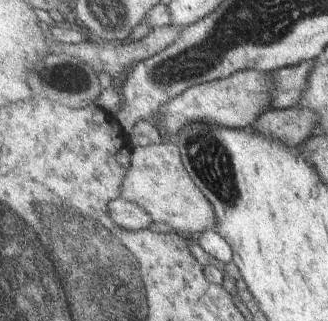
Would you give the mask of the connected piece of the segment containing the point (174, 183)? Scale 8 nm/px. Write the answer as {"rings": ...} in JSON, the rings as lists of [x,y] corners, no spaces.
{"rings":[[[177,142],[134,148],[121,198],[142,205],[152,215],[153,221],[167,223],[173,227],[173,231],[182,235],[203,233],[209,229],[217,231],[216,209],[189,175]]]}

